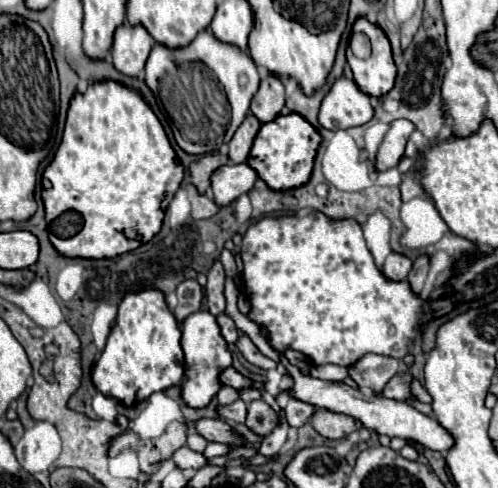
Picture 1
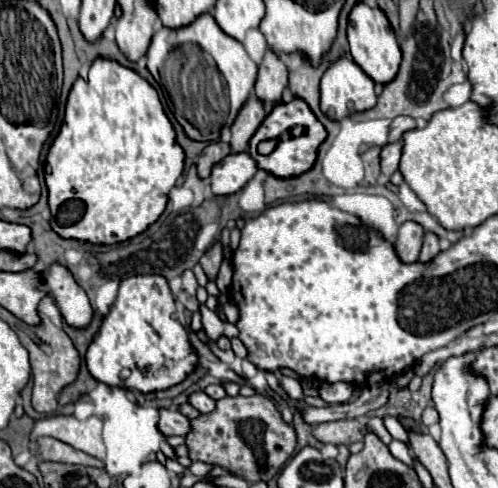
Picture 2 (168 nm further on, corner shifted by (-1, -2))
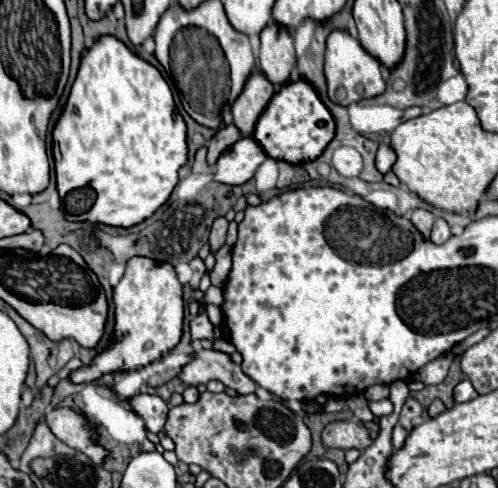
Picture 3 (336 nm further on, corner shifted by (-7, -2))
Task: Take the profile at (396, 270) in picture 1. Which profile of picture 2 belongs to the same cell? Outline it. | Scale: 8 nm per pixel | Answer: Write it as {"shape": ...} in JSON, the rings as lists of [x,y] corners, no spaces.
{"shape":[[[404,222],[400,226],[396,242],[394,242],[394,250],[404,264],[412,264],[412,262],[418,260],[418,252],[420,252],[420,246],[422,246],[422,236],[424,236],[424,230],[416,222]]]}

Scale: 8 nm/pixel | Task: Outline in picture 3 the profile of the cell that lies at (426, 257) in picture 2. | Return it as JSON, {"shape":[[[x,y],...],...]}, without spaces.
{"shape":[[[436,218],[430,240],[432,240],[434,244],[442,244],[442,242],[446,242],[450,236],[452,236],[452,234],[450,234],[450,226],[448,226],[448,222],[446,222],[444,218]]]}

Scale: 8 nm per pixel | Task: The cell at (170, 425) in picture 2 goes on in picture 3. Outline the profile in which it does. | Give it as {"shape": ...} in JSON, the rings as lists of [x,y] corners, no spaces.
{"shape":[[[136,394],[130,400],[130,408],[138,414],[138,418],[144,420],[146,430],[148,432],[162,432],[166,414],[168,414],[168,406],[164,404],[164,400],[160,396],[154,394]]]}

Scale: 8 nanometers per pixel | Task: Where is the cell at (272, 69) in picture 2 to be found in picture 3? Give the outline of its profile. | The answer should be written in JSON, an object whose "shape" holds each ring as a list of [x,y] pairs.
{"shape":[[[272,22],[260,32],[260,42],[262,42],[262,48],[258,54],[258,64],[262,72],[274,84],[288,82],[290,72],[296,66],[294,42],[288,28]]]}

